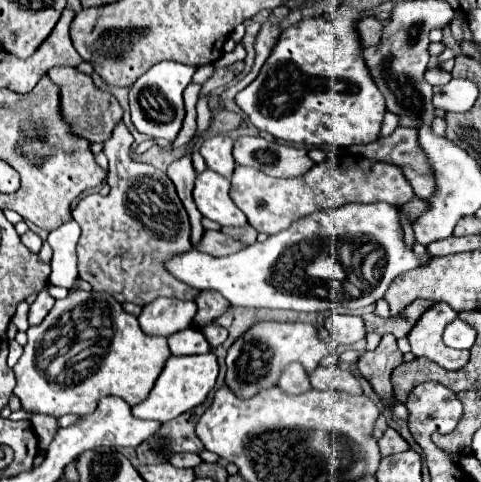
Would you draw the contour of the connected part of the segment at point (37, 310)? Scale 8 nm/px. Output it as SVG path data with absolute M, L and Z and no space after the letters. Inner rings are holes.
M45 282L43 290L37 294L35 302L31 304L31 310L29 310L29 324L31 324L31 326L39 324L39 322L43 320L43 316L47 316L47 312L51 310L51 306L53 306L53 302L55 302L55 298L51 298L51 296L47 294L49 288L51 288L51 282Z

